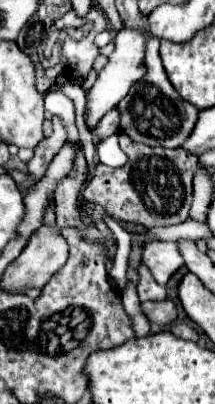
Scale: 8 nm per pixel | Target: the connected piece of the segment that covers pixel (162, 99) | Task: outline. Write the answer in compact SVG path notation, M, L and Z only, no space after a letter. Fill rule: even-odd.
M148 38L144 66L146 74L140 82L132 84L128 96L122 98L118 104L120 110L120 132L128 134L134 142L144 142L148 146L162 146L162 148L178 148L192 132L198 116L198 108L180 98L176 90L170 86L168 76L164 74L164 66L158 56L158 38Z

